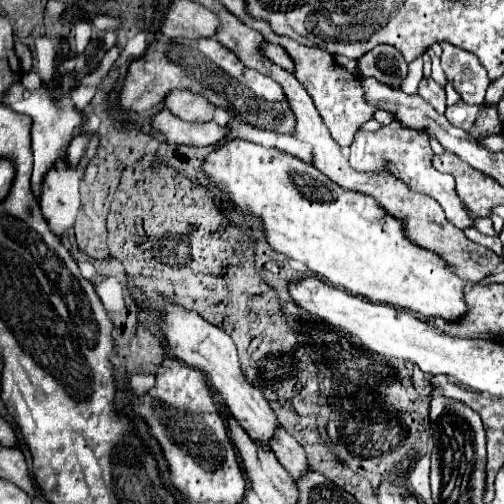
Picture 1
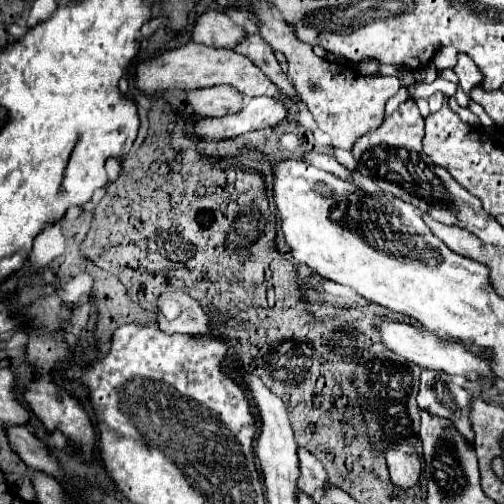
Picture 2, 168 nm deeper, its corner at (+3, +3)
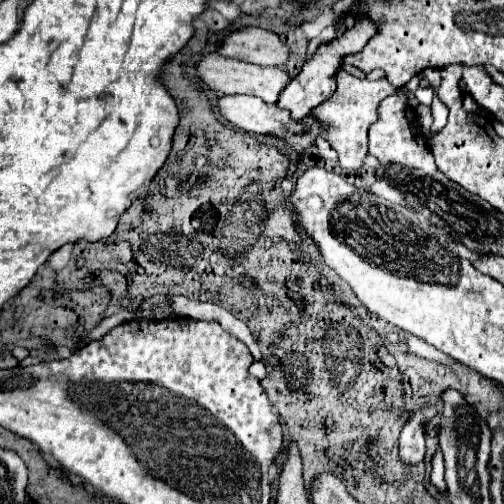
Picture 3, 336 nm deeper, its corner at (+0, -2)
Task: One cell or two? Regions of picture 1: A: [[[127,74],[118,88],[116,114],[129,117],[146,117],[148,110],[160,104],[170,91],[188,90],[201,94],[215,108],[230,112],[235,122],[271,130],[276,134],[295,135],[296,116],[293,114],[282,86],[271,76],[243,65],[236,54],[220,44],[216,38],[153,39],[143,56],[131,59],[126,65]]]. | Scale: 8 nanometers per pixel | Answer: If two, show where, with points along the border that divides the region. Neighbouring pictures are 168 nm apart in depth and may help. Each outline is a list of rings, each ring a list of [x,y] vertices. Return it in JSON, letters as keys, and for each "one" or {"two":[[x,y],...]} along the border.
{"A":"one"}

